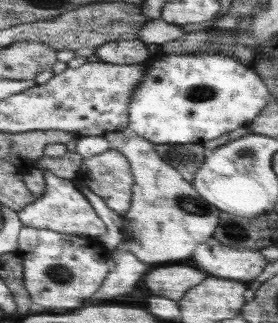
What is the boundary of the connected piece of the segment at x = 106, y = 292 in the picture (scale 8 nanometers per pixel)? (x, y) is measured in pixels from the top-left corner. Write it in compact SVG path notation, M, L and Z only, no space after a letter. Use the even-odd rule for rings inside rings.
M123 247L114 256L116 266L106 275L106 281L100 285L96 294L90 297L88 305L100 305L102 301L114 299L118 295L130 293L138 279L148 271L148 265L138 261L132 253L128 253ZM124 251L124 253L122 253Z

